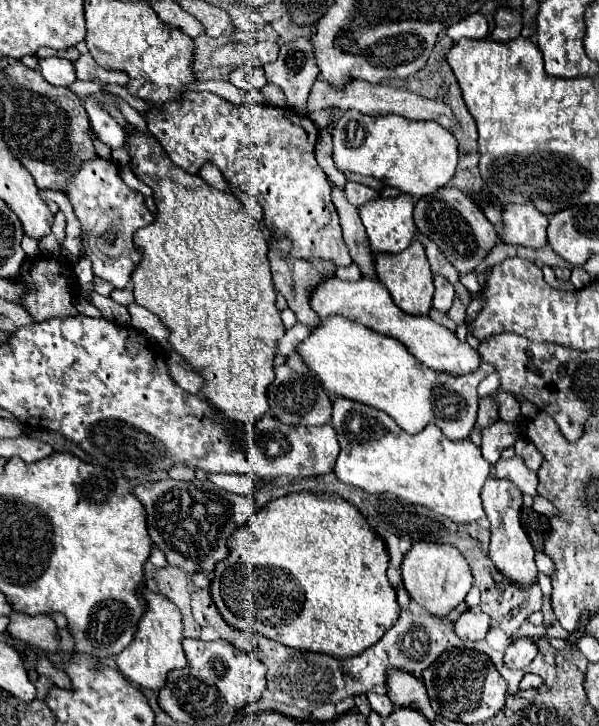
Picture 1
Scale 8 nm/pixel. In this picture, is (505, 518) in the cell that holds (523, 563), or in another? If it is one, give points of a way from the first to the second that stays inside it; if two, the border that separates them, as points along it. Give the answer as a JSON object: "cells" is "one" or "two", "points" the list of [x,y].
{"cells":"one","points":[[514,542]]}

